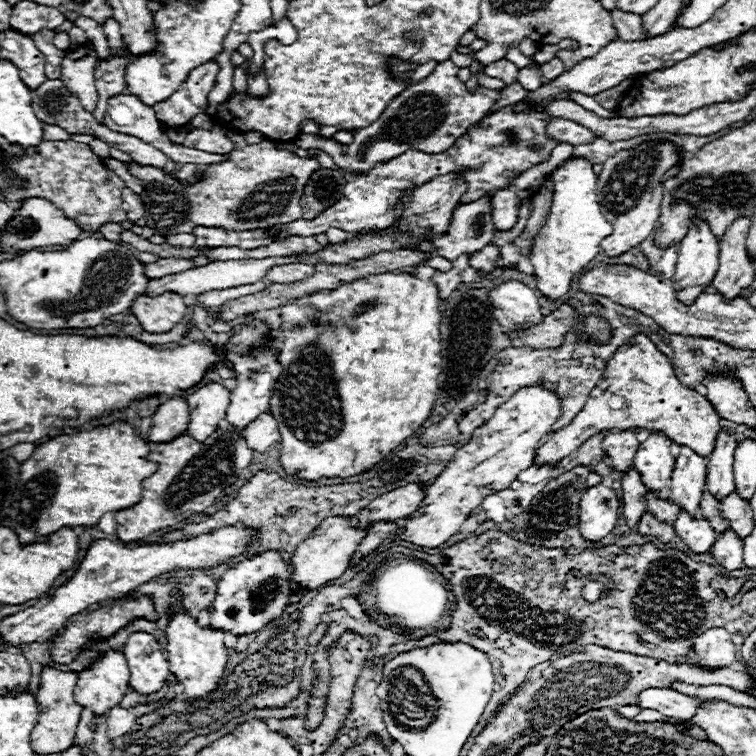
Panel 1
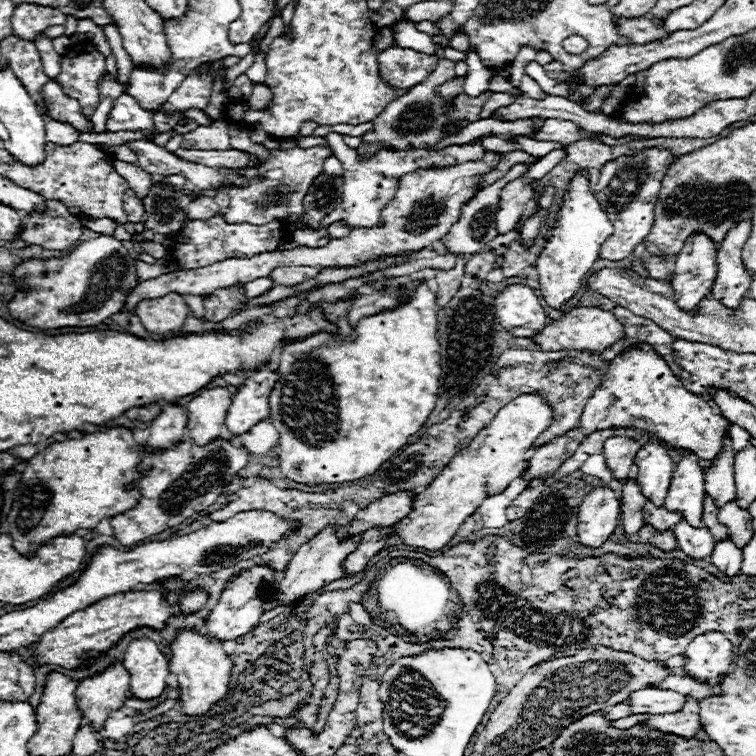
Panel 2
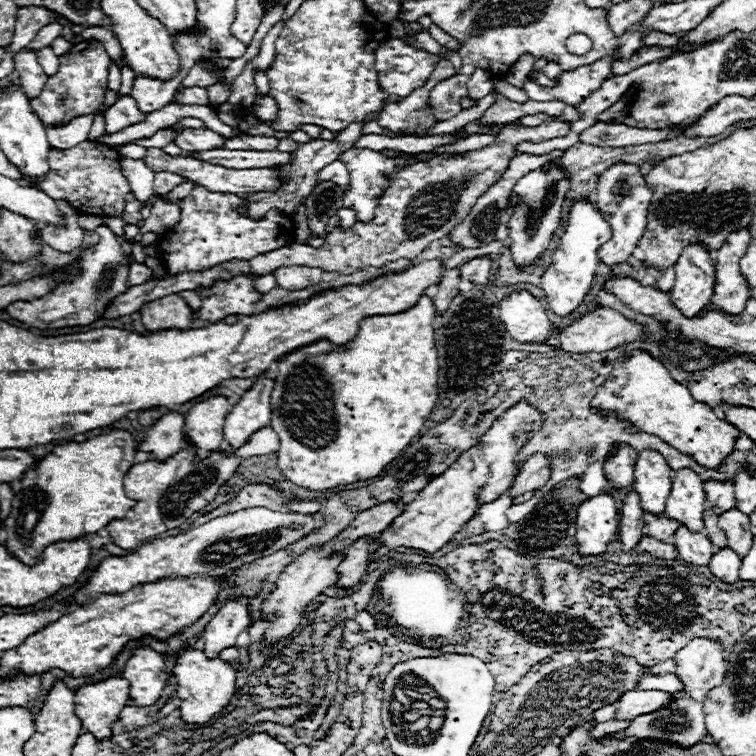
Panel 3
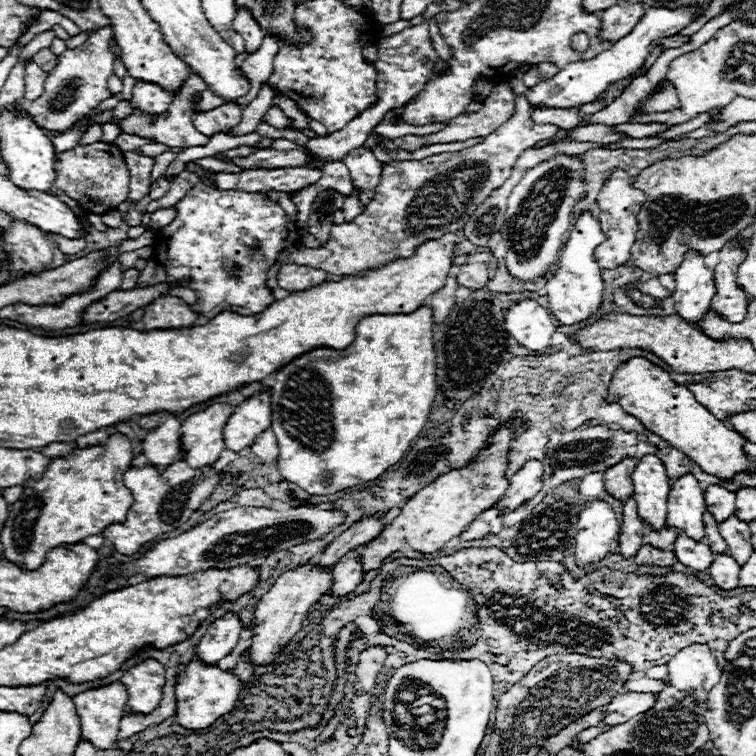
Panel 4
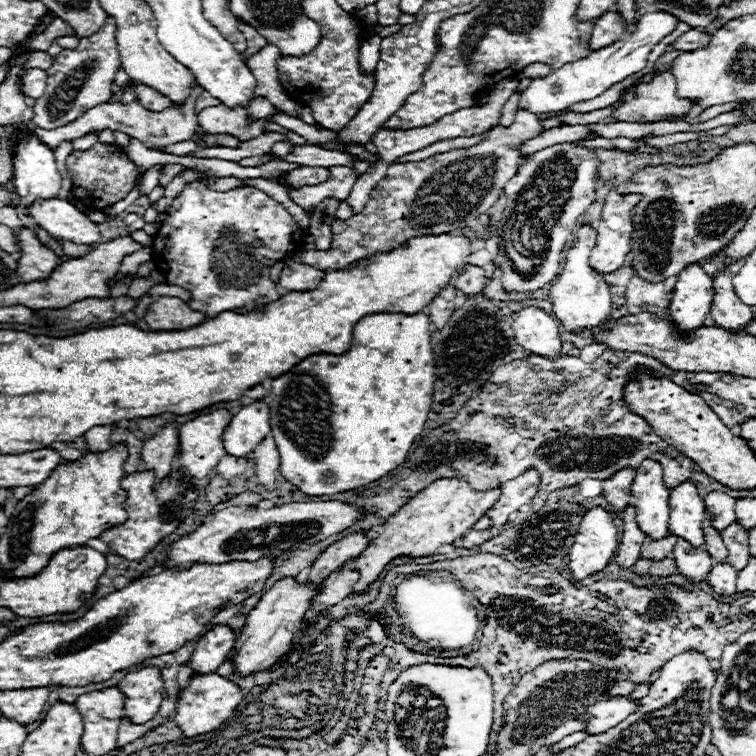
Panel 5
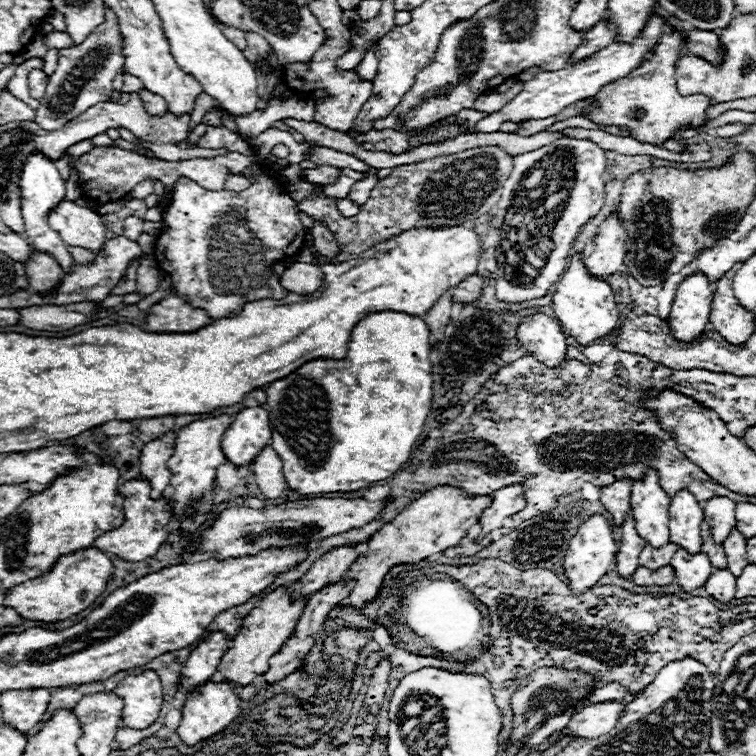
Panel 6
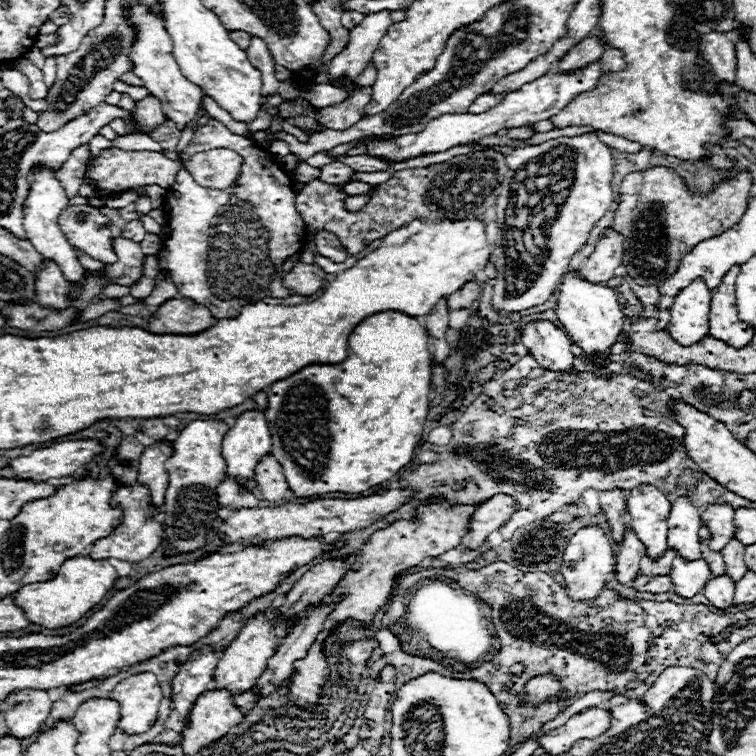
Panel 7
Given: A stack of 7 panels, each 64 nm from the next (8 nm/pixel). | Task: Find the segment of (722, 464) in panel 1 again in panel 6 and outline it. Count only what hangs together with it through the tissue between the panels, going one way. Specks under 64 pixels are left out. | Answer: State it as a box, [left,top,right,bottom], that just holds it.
[704,498,736,544]

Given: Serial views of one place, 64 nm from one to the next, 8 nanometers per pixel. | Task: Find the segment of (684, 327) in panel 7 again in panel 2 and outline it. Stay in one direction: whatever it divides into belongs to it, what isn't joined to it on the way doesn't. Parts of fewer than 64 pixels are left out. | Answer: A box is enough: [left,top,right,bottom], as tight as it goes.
[672,234,716,312]

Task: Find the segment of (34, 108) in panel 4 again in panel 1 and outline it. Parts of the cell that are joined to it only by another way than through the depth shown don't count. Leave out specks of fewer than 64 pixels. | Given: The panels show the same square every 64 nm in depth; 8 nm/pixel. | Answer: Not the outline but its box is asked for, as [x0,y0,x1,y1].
[60,44,98,112]

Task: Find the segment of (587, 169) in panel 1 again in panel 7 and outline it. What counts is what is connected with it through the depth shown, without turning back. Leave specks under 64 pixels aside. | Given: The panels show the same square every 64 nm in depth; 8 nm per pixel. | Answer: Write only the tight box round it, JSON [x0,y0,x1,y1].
[556,274,624,360]

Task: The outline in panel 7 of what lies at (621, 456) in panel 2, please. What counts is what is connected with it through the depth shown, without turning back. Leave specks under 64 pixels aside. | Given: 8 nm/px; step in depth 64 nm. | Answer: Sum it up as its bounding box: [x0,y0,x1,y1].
[600,490,628,544]

